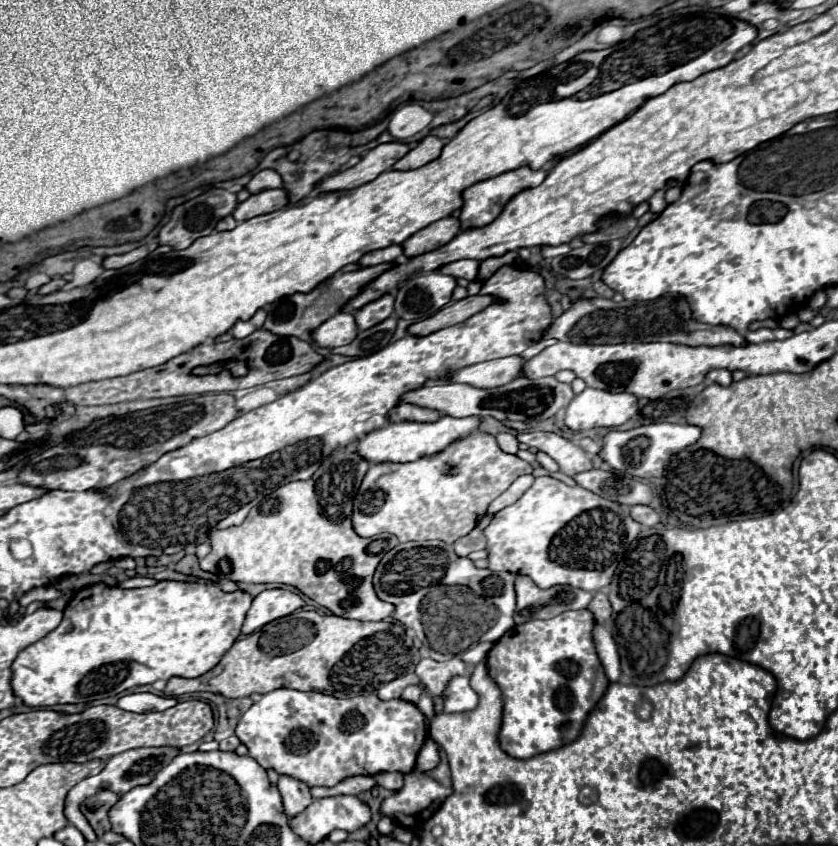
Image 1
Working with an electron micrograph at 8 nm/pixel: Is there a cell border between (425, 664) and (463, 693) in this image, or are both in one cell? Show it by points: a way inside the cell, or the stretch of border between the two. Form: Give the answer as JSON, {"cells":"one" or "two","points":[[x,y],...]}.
{"cells":"two","points":[[445,712],[443,704],[443,694],[444,691],[448,688],[449,682],[454,677],[467,675],[469,673]]}

